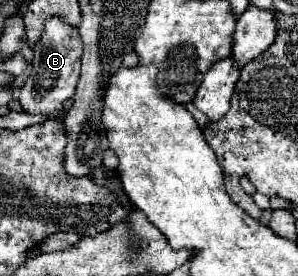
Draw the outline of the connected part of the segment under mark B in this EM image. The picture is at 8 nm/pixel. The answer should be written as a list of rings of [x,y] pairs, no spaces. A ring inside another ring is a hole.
[[[50,18],[44,24],[42,40],[34,48],[32,72],[20,90],[20,104],[26,114],[44,114],[50,120],[60,120],[66,116],[64,104],[68,98],[74,98],[78,78],[80,78],[80,54],[82,40],[76,28],[68,26],[58,18]]]

